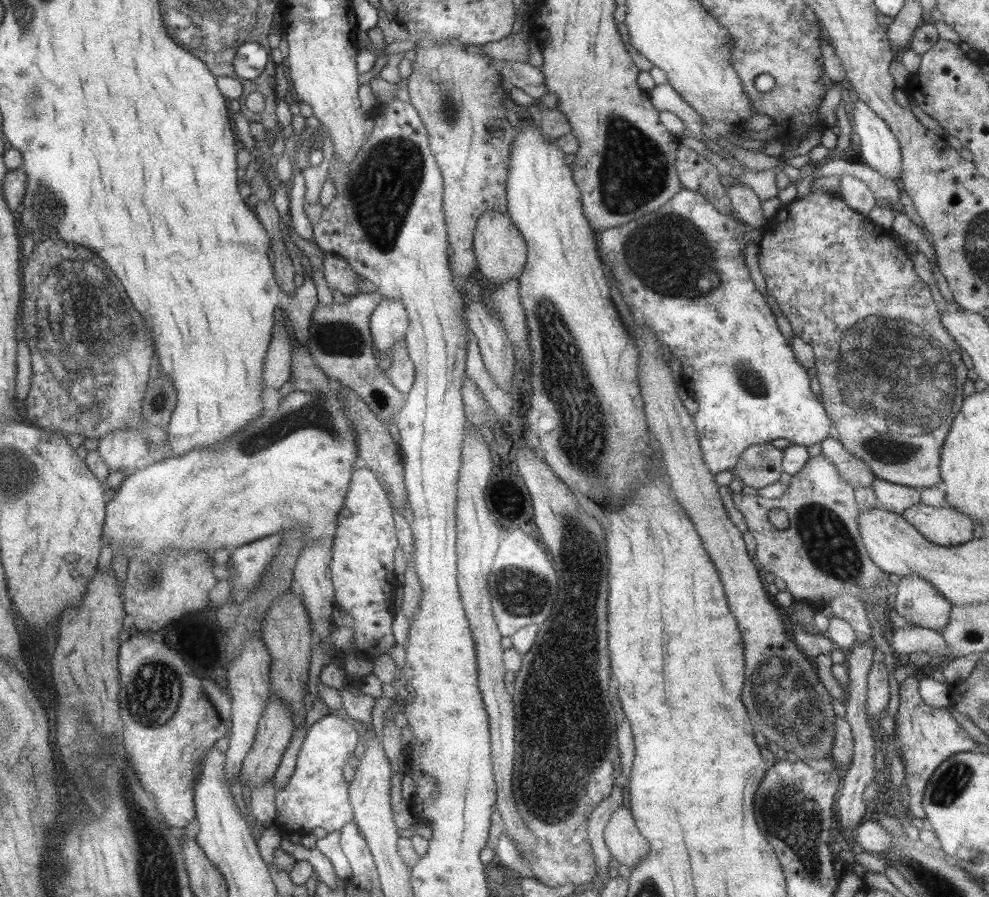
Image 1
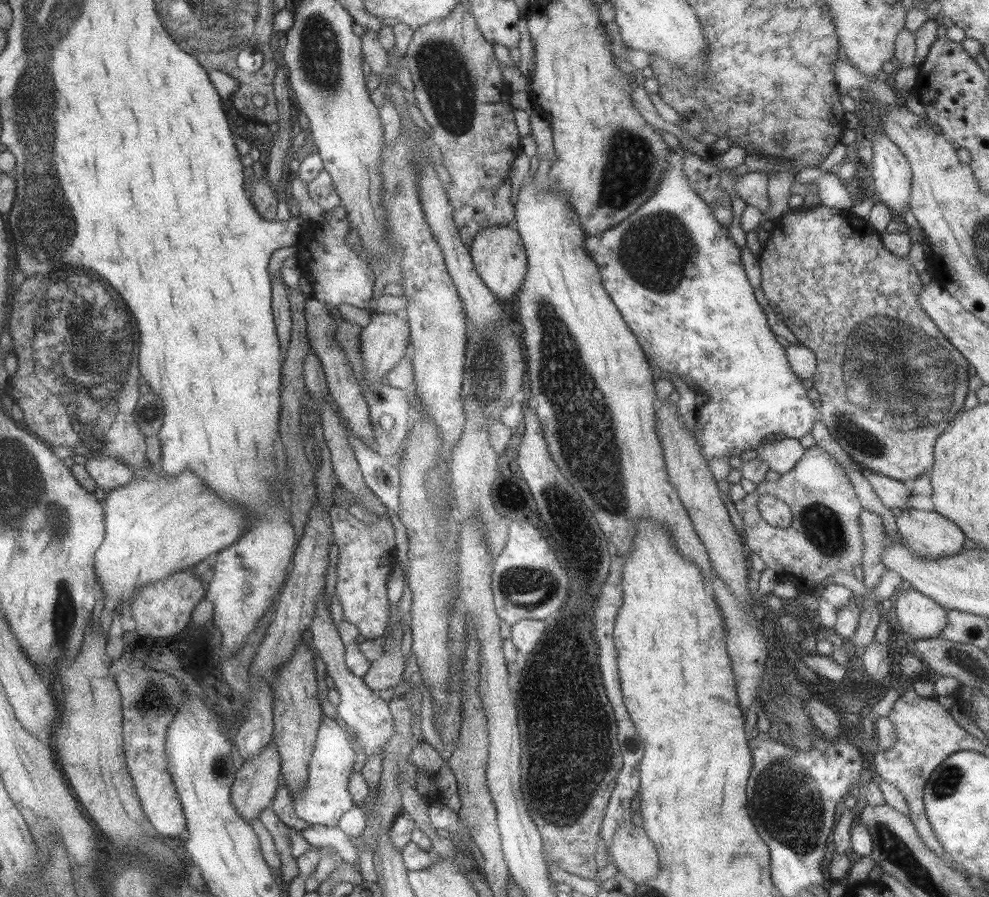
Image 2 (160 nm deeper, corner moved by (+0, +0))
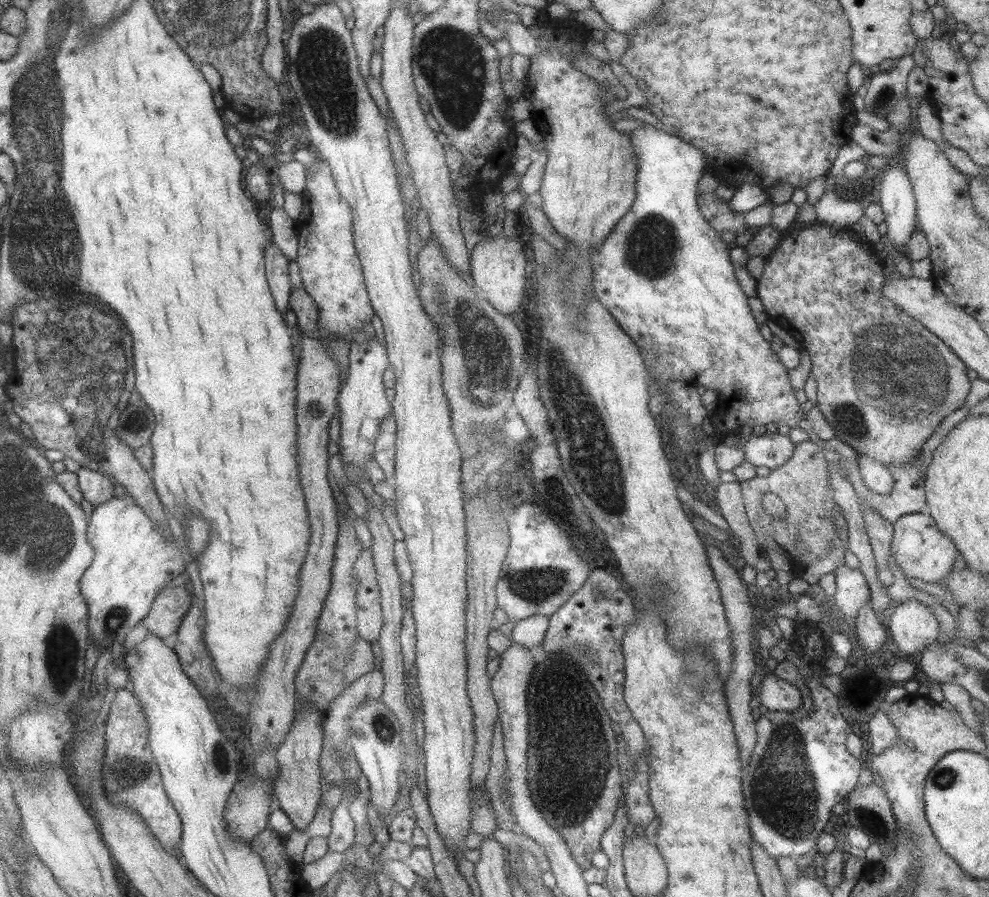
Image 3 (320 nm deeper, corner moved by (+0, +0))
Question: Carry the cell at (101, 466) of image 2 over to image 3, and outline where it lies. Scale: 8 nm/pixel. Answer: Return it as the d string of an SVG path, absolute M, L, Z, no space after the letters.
M80 467L75 472L75 477L77 478L77 485L79 485L79 491L83 495L83 500L93 505L93 508L107 502L117 494L118 488L115 483L99 474L99 472Z

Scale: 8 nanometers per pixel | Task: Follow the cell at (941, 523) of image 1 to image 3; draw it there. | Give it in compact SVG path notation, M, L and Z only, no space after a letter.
M919 513L903 514L892 524L893 535L890 541L890 552L895 564L899 566L906 578L916 578L921 582L940 582L952 570L957 549L943 537L931 516Z

